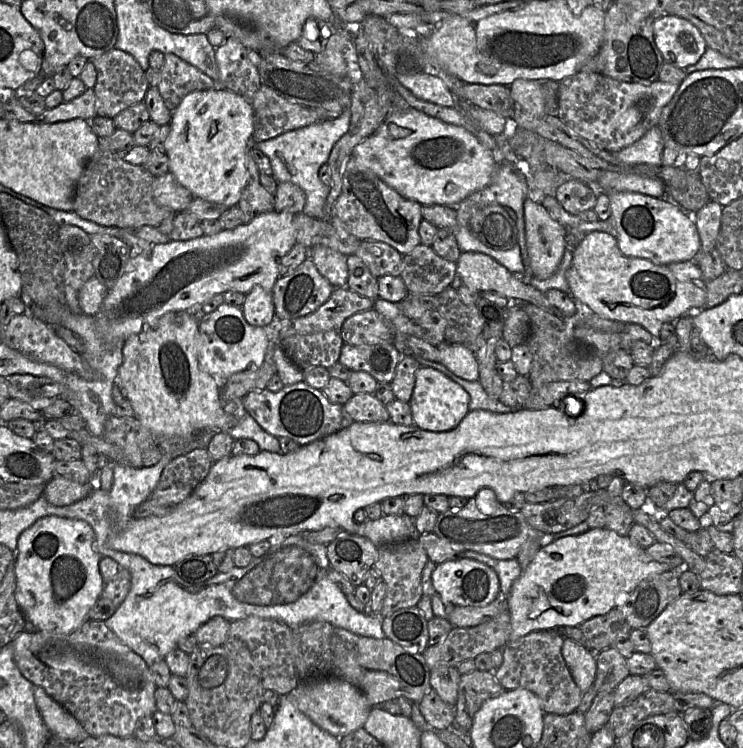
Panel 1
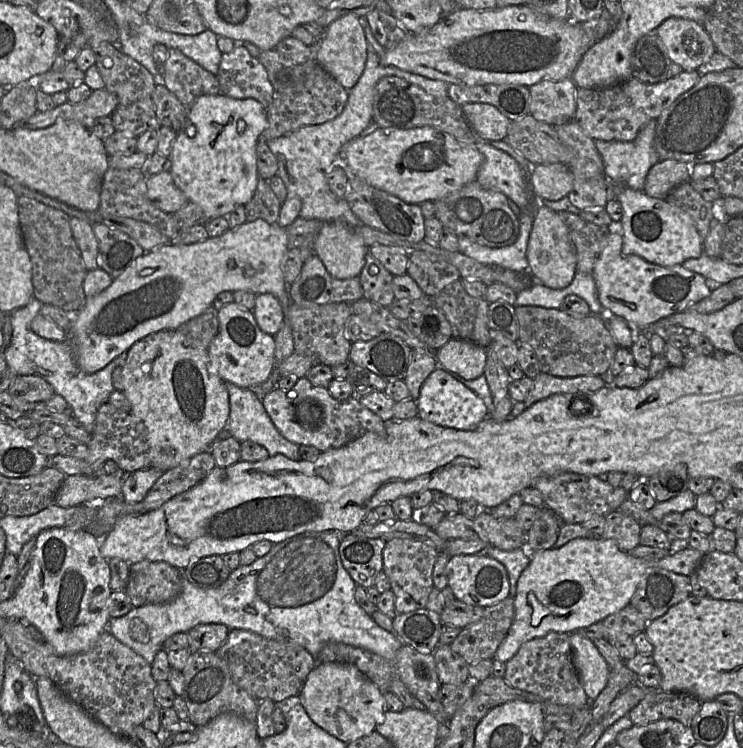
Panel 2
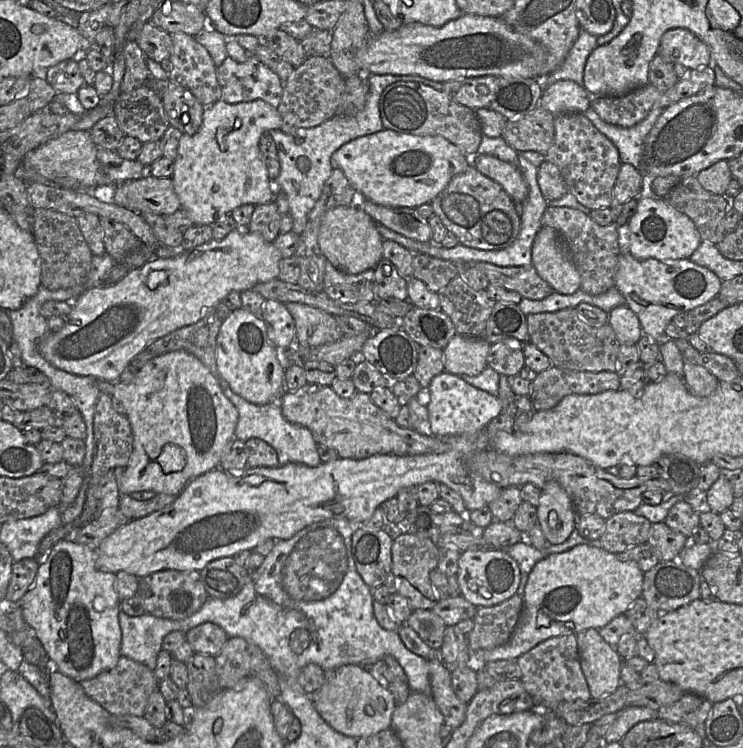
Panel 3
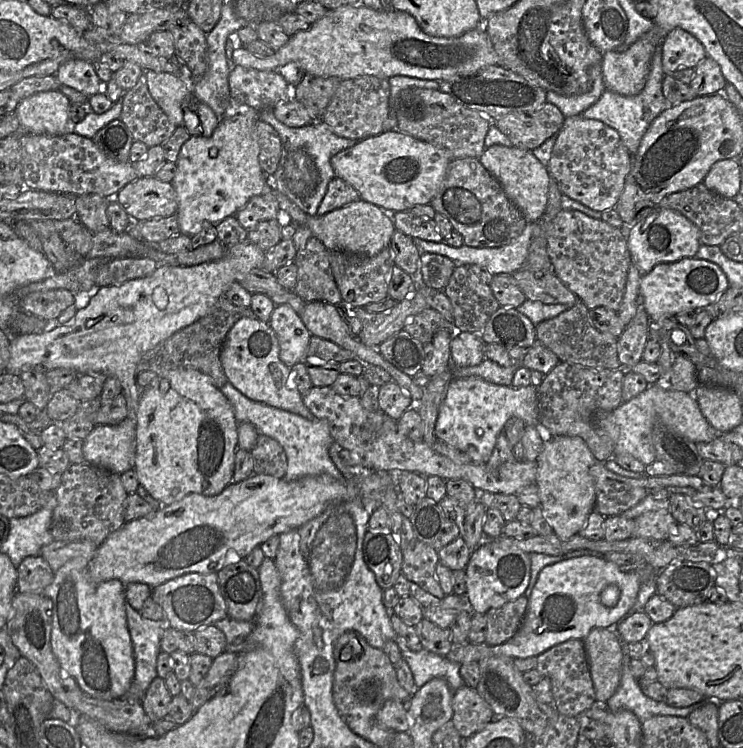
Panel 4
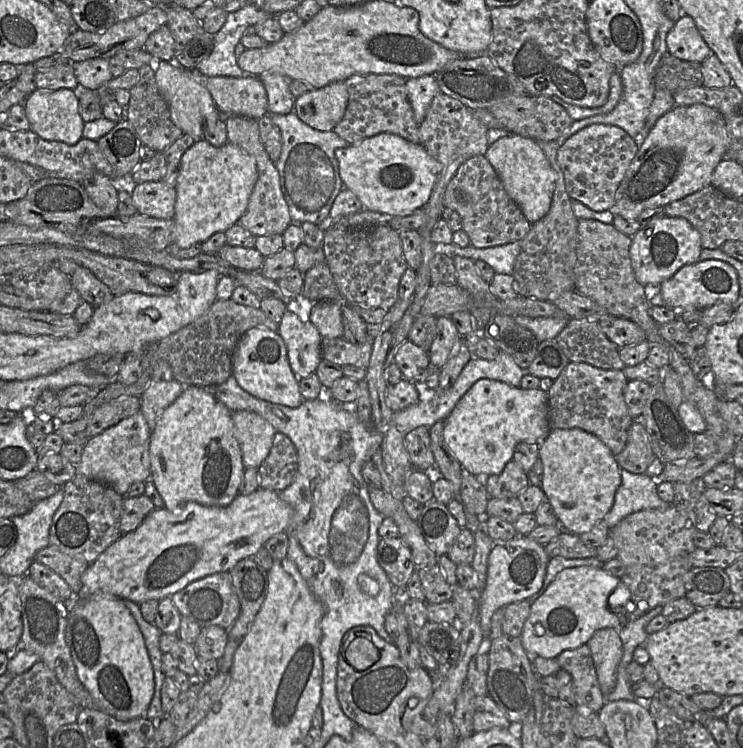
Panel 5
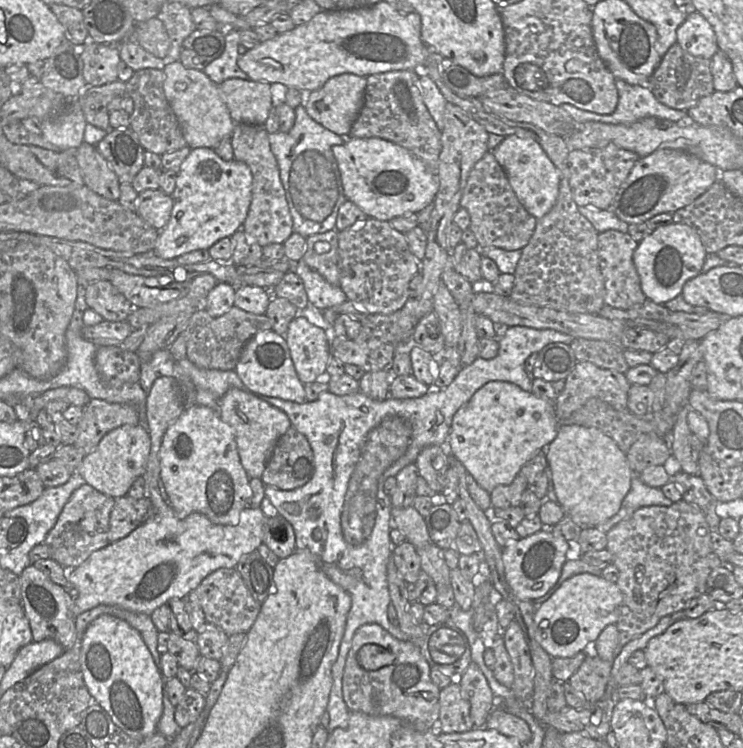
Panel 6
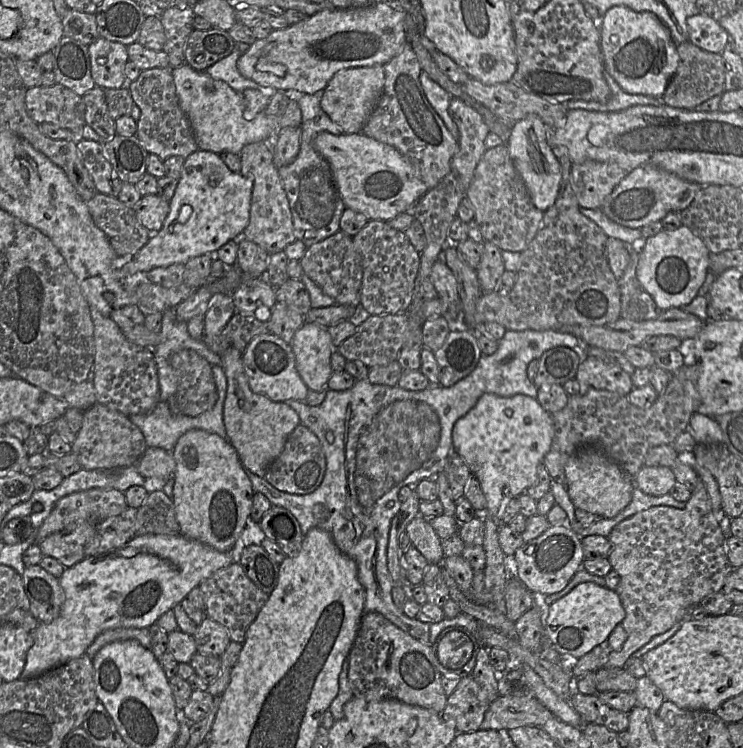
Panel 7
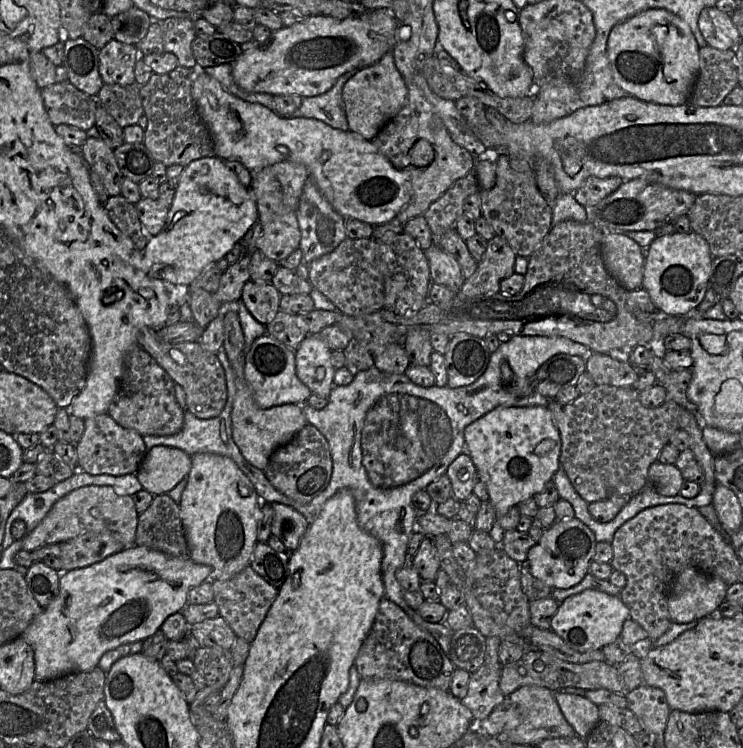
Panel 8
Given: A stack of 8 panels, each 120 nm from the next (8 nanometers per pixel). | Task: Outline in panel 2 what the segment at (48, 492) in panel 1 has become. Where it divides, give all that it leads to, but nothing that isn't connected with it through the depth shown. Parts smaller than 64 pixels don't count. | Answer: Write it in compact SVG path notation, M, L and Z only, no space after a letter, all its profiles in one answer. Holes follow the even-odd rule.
M118 470L114 474L106 474L102 476L86 476L86 475L73 475L66 476L64 482L60 486L54 497L54 504L62 508L70 508L81 504L103 505L106 501L122 497L123 485L123 470Z

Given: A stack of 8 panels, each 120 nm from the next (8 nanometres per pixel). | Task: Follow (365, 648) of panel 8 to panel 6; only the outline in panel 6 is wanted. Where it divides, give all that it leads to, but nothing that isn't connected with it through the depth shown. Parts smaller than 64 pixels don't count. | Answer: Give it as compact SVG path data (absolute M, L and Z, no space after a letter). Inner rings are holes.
M376 623L359 627L351 642L343 677L343 700L350 711L359 711L371 716L391 715L405 720L419 731L432 728L439 719L440 688L430 677L431 666L419 646L392 636ZM365 644L376 644L391 651L394 661L377 670L363 669L357 661L357 653Z

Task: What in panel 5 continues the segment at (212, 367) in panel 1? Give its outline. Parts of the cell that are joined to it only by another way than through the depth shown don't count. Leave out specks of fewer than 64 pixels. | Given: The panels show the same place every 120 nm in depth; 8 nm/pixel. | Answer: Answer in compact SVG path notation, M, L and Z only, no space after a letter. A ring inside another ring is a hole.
M252 328L241 337L233 354L232 376L244 391L258 399L289 408L299 407L304 402L299 379L289 365L286 345L278 333L267 328Z

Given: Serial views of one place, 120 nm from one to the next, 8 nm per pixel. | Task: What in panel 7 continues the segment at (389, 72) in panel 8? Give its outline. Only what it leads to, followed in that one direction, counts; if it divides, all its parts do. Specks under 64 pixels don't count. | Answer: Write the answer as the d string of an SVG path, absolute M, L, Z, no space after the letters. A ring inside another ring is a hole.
M383 65L341 70L325 87L320 102L321 108L345 134L361 133L382 94L384 83Z

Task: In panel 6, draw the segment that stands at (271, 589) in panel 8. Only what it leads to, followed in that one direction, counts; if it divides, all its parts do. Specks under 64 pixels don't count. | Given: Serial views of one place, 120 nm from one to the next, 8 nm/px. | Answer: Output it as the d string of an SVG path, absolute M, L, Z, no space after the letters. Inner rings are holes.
M236 567L215 570L204 578L199 586L184 599L198 603L203 610L206 623L219 627L228 636L238 633L247 634L262 605L251 595Z

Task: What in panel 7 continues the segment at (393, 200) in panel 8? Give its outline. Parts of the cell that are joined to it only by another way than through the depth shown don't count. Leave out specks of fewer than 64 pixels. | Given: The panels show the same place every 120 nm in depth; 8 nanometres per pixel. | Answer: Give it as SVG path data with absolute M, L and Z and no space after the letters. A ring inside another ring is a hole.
M186 63L173 69L173 79L179 105L190 121L199 150L239 155L245 145L272 141L285 127L301 128L302 113L295 96L291 96L282 116L267 115L263 111L254 119L246 120L243 117L245 103L241 92L235 91L224 81L211 77L206 71L197 71ZM321 132L314 139L313 146L330 164L346 208L364 214L369 220L389 221L400 213L410 212L429 190L395 148L362 133L333 135Z

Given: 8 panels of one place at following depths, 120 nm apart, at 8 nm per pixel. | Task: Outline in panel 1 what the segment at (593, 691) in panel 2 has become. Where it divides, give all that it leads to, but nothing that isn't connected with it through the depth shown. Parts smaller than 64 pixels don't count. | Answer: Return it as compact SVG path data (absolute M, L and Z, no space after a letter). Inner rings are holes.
M564 638L562 654L575 683L585 693L596 678L596 654L568 638Z

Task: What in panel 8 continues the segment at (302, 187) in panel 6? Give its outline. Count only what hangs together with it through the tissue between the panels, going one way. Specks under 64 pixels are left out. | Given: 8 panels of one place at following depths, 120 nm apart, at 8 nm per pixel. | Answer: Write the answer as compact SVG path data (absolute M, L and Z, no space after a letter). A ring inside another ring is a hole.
M349 71L341 75L327 92L313 97L303 97L302 103L296 111L288 115L279 116L284 119L294 117L314 118L328 124L332 128L343 131L348 130L342 90L345 83L355 72ZM308 177L304 184L296 210L296 217L301 232L300 249L303 254L302 263L306 265L332 252L347 238L345 218L333 209L310 177Z

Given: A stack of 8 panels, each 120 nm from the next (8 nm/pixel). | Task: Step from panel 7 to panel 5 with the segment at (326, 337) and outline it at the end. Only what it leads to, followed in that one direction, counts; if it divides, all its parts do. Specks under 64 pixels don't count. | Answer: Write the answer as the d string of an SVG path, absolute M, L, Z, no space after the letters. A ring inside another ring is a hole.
M286 310L278 325L278 334L286 345L289 365L295 376L302 379L315 373L322 360L322 336L316 327Z

